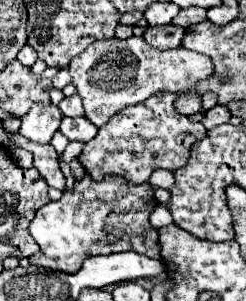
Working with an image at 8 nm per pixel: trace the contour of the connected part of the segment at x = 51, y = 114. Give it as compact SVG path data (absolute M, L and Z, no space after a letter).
M54 103L32 105L30 111L22 117L20 135L36 143L50 143L52 135L58 131L62 121L62 113Z

